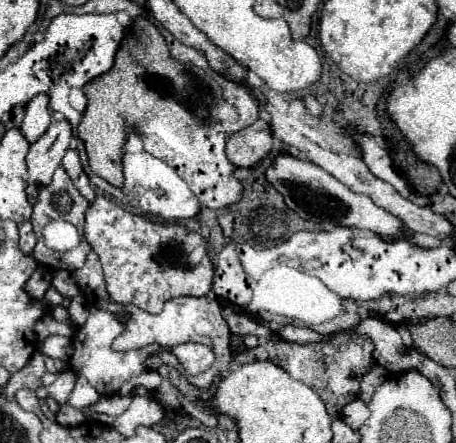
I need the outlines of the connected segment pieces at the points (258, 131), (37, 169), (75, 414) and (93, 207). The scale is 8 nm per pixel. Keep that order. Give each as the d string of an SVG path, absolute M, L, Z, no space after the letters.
M254 122L238 132L234 132L226 142L226 158L234 166L248 168L256 164L272 148L272 136L266 122Z
M66 120L52 122L48 130L28 148L26 168L32 182L46 186L52 180L54 170L62 164L62 158L70 146L72 130Z
M62 404L58 406L58 412L56 412L56 422L58 424L64 424L64 426L76 426L80 424L82 420L86 418L86 414L70 404Z
M98 194L86 212L84 238L98 254L108 294L118 304L134 304L148 314L158 314L164 302L172 298L200 298L212 288L206 240L184 224L156 224L146 216L124 210L110 196Z

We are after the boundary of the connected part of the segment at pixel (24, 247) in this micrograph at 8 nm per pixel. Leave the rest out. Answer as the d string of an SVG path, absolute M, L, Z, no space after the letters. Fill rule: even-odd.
M30 222L20 224L20 250L24 254L32 254L34 246L36 246L36 238L34 238L34 232L32 232Z

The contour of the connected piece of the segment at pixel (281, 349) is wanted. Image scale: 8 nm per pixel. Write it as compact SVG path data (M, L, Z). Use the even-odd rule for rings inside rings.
M342 330L332 334L330 338L312 342L312 344L288 344L282 340L268 340L264 346L256 346L244 352L244 362L248 360L272 360L274 364L282 366L292 378L312 386L316 392L320 392L320 398L328 406L330 416L340 416L342 408L358 398L358 388L362 376L372 366L372 354L374 354L374 342L368 336L358 334L356 330Z

